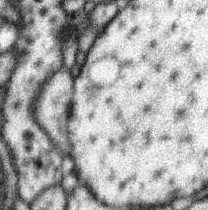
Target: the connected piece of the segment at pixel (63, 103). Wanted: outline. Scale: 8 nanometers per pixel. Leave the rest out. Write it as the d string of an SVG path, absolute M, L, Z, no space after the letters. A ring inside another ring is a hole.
M63 66L56 70L42 84L40 94L32 106L34 116L40 128L48 132L48 136L60 145L60 152L70 156L70 140L68 140L68 114L72 108L72 74Z

